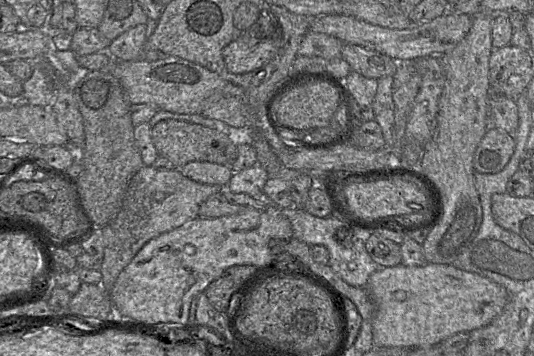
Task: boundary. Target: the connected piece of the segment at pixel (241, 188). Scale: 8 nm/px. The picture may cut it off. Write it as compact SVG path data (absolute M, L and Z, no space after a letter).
M256 163L242 171L233 172L227 188L233 193L247 193L267 207L277 207L264 192L264 185L268 178L265 169Z

